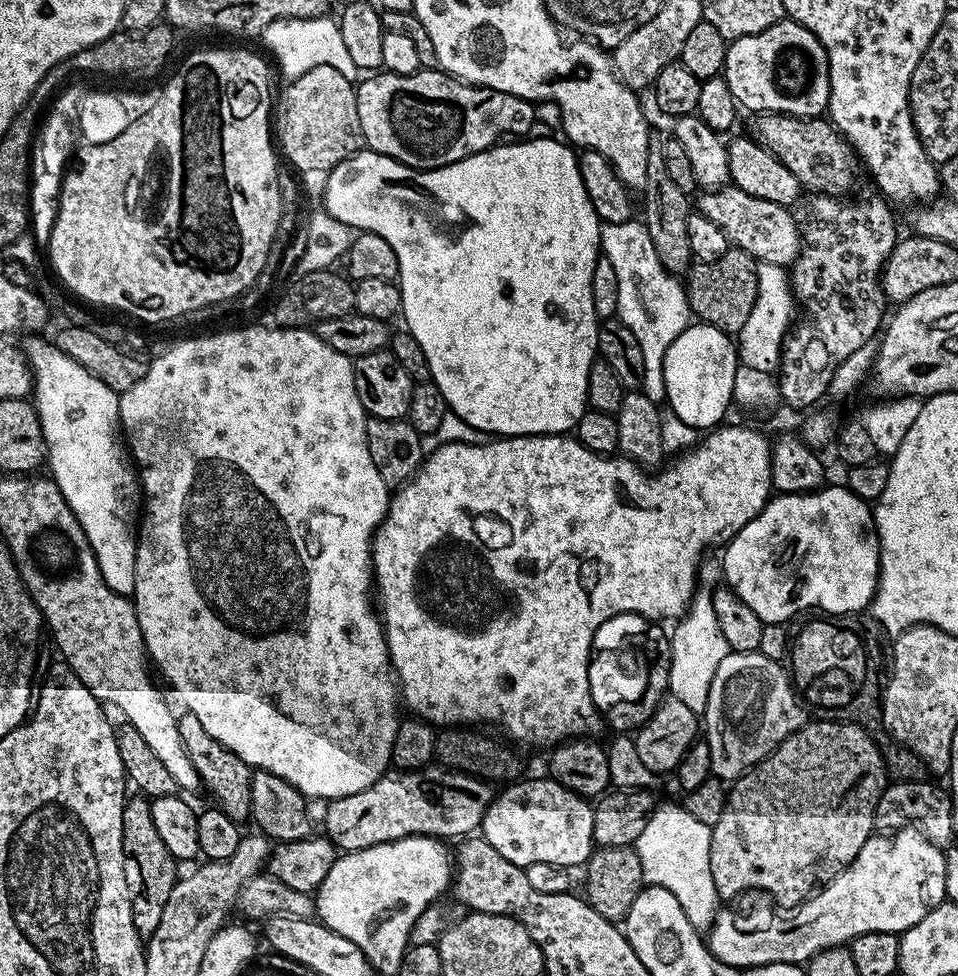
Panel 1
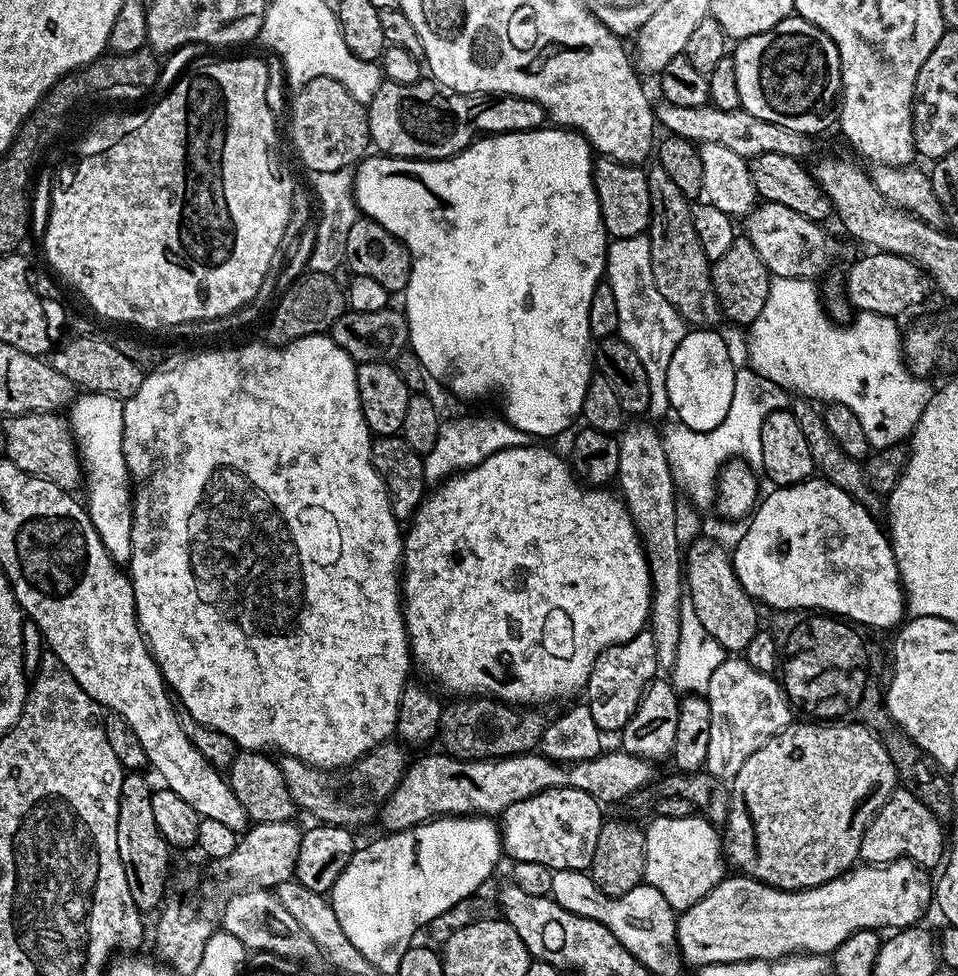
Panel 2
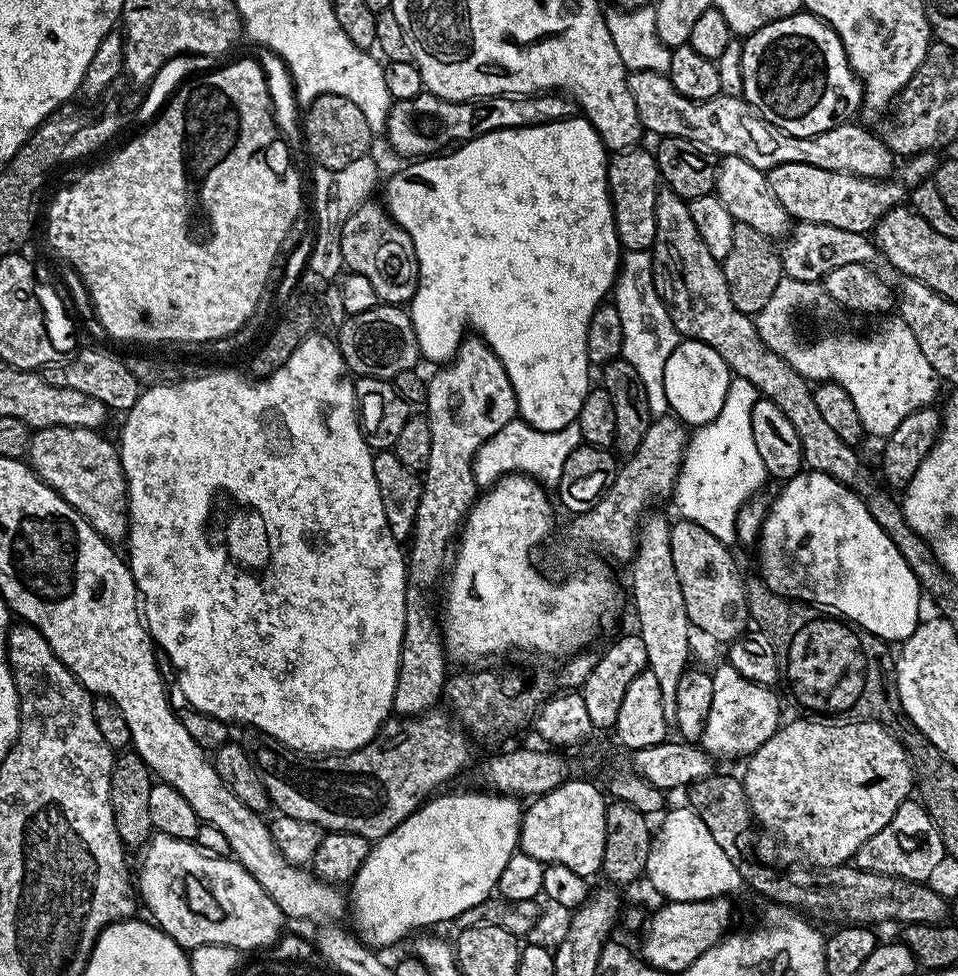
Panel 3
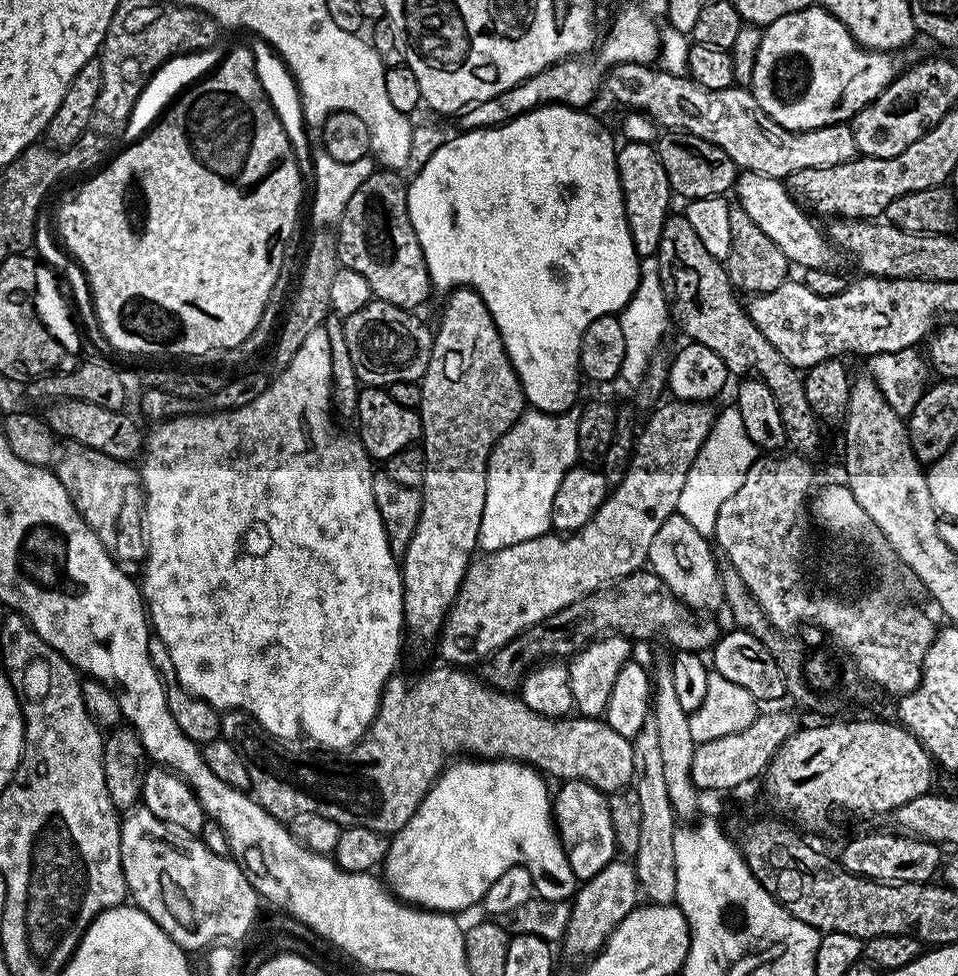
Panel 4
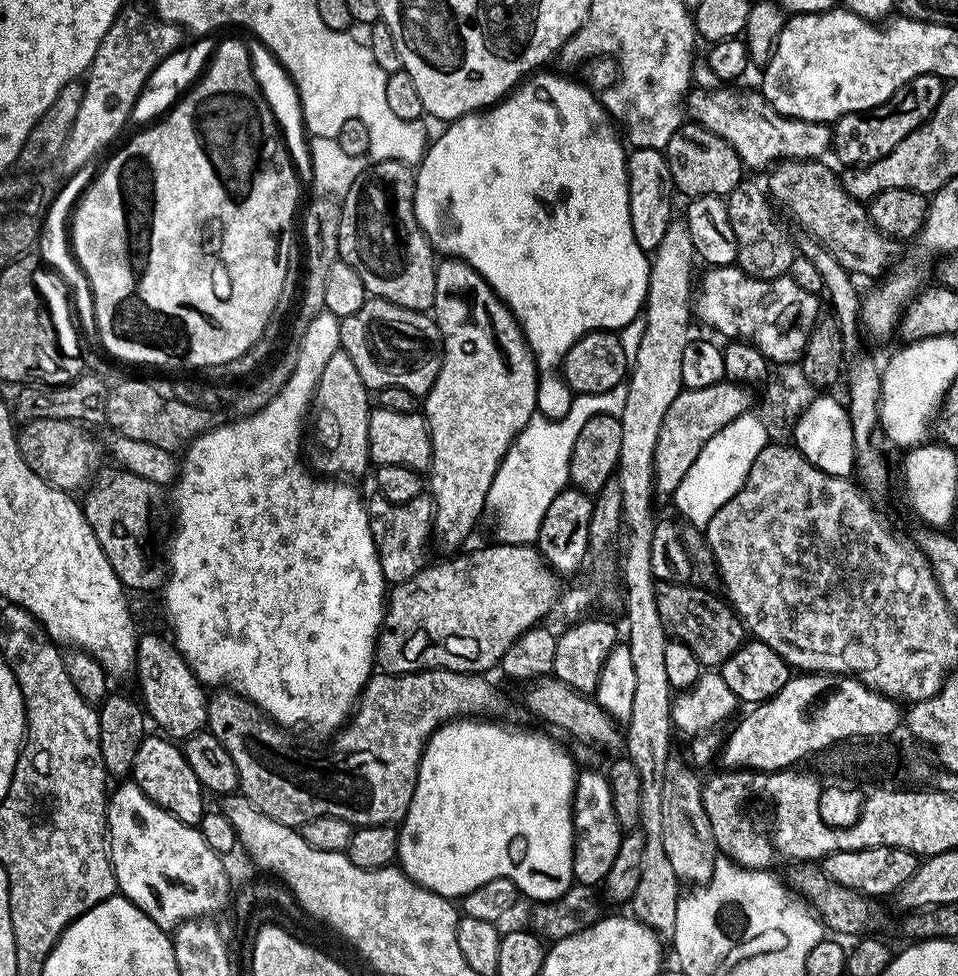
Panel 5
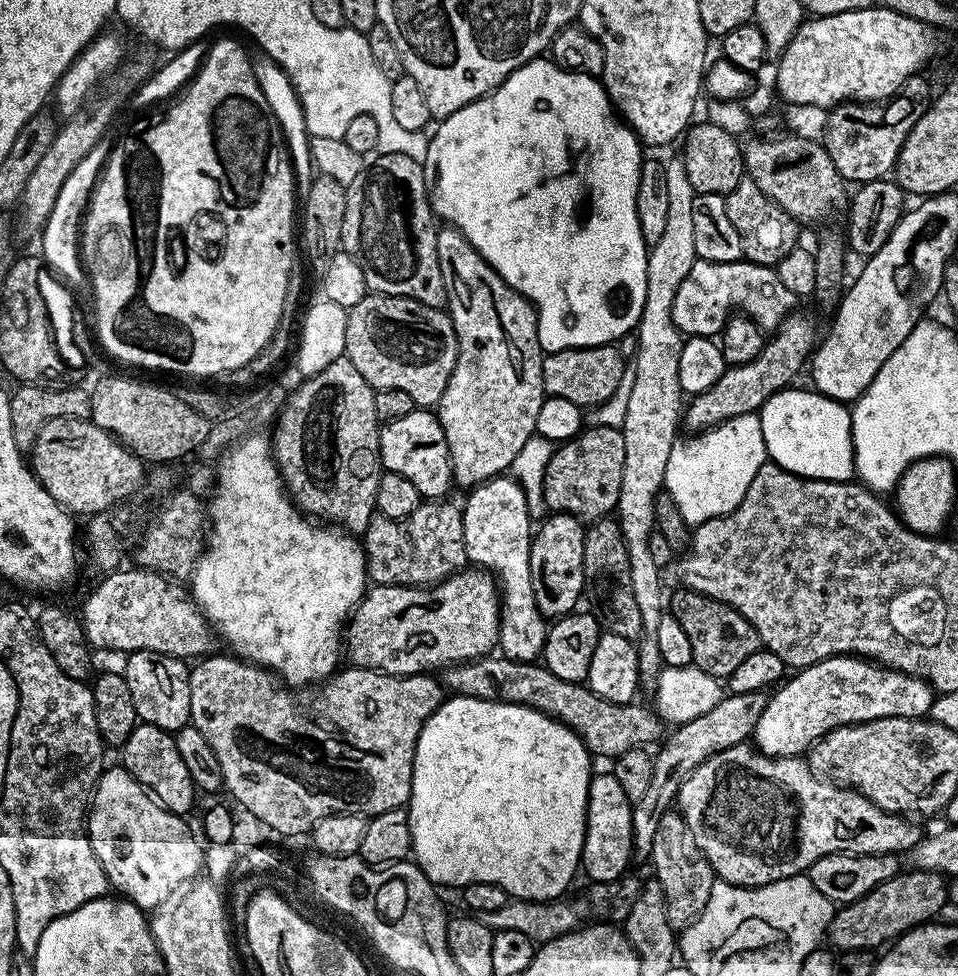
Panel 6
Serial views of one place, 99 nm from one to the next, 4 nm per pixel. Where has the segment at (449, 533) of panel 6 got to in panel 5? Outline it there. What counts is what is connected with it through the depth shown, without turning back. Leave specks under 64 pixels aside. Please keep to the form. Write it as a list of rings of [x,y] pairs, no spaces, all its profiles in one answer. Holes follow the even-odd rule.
[[[379,494],[369,495],[366,500],[370,518],[370,534],[382,566],[382,574],[389,585],[395,586],[414,578],[429,563],[428,547],[434,544],[436,506],[431,495],[413,498],[411,502],[395,504]]]

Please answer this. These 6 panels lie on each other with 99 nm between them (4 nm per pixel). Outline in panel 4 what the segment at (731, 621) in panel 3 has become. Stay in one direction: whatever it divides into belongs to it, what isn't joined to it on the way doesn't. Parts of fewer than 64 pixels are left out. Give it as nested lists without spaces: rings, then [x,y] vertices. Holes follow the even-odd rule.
[[[675,513],[660,525],[648,554],[649,569],[662,578],[663,584],[684,604],[696,611],[715,612],[724,603],[723,588],[711,541],[691,526],[680,513]]]

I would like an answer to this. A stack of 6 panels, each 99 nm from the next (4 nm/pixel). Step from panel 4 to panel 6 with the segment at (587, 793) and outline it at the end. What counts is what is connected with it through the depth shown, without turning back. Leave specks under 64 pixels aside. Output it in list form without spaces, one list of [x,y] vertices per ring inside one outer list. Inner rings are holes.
[[[611,770],[597,771],[593,775],[588,791],[586,830],[580,855],[583,875],[585,872],[589,881],[597,884],[610,882],[620,879],[629,871],[628,866],[633,863],[632,809],[632,803],[626,798],[626,790],[622,790]]]

